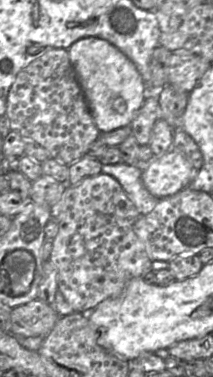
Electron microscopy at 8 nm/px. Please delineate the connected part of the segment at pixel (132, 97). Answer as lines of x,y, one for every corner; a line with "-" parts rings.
96,37
79,39
67,51
98,130
107,133
130,127
149,91
134,63
117,47

